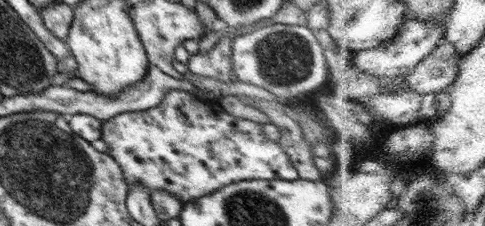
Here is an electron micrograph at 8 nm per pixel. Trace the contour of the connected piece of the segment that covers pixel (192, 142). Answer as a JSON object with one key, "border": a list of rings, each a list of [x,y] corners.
{"border":[[[173,89],[157,107],[103,122],[101,141],[121,167],[128,188],[141,183],[149,192],[169,191],[185,204],[232,182],[299,179],[289,155],[278,141],[265,137],[261,123],[232,116],[219,105],[215,112],[213,104],[194,93]]]}

